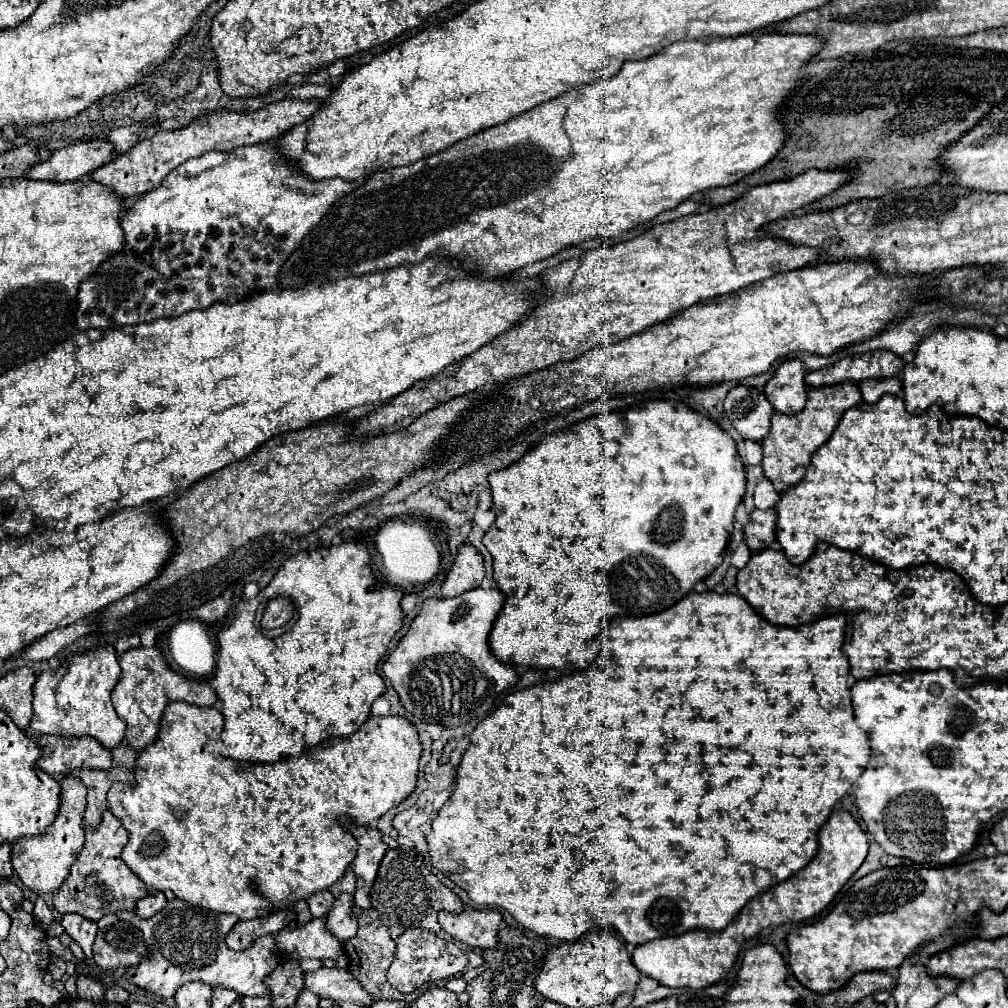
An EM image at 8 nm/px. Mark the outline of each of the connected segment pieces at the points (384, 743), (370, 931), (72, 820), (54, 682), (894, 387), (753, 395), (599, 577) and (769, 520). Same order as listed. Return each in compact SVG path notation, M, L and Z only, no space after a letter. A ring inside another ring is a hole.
M186 701L170 703L160 721L160 733L156 741L148 747L144 747L136 757L136 783L134 785L122 785L114 783L108 791L108 805L110 811L122 821L124 829L128 829L128 843L122 851L122 861L152 889L156 891L172 891L178 899L184 899L192 905L218 911L218 913L234 913L240 919L256 919L271 913L287 910L300 899L308 899L312 893L320 889L330 889L346 871L346 867L352 863L356 855L356 839L352 833L338 823L340 817L348 815L356 825L370 825L372 821L380 819L388 809L396 807L400 801L404 801L416 787L416 773L418 773L418 759L422 755L422 743L418 739L416 727L404 719L404 717L368 717L368 721L350 737L330 737L324 743L318 743L316 747L310 747L302 751L300 755L280 759L278 763L260 763L260 765L244 765L236 763L230 757L222 755L222 739L220 733L224 731L224 715L222 715L222 701L218 701L213 707L199 707L190 705Z
M390 849L390 851L386 851L386 855L384 855L384 859L380 863L380 869L378 869L378 877L376 877L376 881L374 881L374 885L370 889L370 901L372 901L370 909L356 909L354 907L354 915L358 917L358 933L352 939L344 941L344 953L348 957L348 971L360 981L362 989L366 989L366 993L370 997L402 1000L411 1003L425 992L426 987L424 986L424 988L416 989L415 993L398 993L386 981L386 971L388 971L388 967L392 963L392 955L394 955L394 949L396 949L396 939L410 927L430 929L438 937L442 937L446 941L454 941L464 951L464 955L469 960L468 966L463 972L454 977L460 977L466 971L484 964L481 956L475 954L468 945L454 940L454 937L450 937L438 925L436 915L438 915L440 909L460 913L464 907L462 907L462 901L448 887L440 885L436 875L424 865L422 857L414 849L408 849L408 851Z
M68 775L60 781L60 809L56 821L40 837L20 837L12 843L12 867L20 881L34 893L56 893L68 875L70 865L84 845L84 809L86 809L86 787L76 775Z
M102 645L94 651L70 655L58 669L44 671L34 685L34 715L30 729L42 735L82 737L90 735L106 749L114 749L126 731L126 721L114 711L110 693L120 677L118 653L112 645Z
M894 377L892 379L864 379L858 383L858 387L866 403L876 403L886 393L898 395L902 391L902 381Z
M736 385L728 391L724 413L744 439L760 441L770 429L774 407L768 403L762 391L746 385Z
M638 393L638 395L630 397L630 405L622 403L622 399L618 399L618 401L620 403L616 403L614 409L608 409L608 411L606 411L606 403L590 403L584 409L578 409L576 413L570 413L568 415L568 447L556 447L556 429L550 427L550 425L546 425L544 427L544 439L534 449L530 449L520 461L512 463L510 467L494 471L494 473L488 475L488 483L490 483L490 489L492 489L492 501L494 501L492 511L496 513L496 521L494 521L494 529L496 531L486 531L486 535L484 535L482 541L484 541L486 549L492 555L494 581L496 581L498 589L506 595L506 603L504 603L504 607L502 607L502 611L500 611L494 627L492 627L492 633L490 633L490 647L492 647L494 655L496 655L496 659L500 659L502 663L508 663L508 665L528 665L532 669L562 669L562 671L572 669L572 671L580 671L580 669L588 667L598 657L598 653L600 653L600 649L604 645L598 639L598 635L600 635L600 621L602 619L614 619L614 617L622 617L622 615L642 617L642 615L652 615L652 613L658 613L658 611L664 611L664 609L672 607L674 603L678 603L680 599L684 599L698 581L706 579L708 573L712 573L712 569L716 569L716 565L720 565L720 561L724 557L724 551L726 551L726 545L728 545L728 537L730 537L730 527L734 523L734 511L736 511L738 503L742 501L742 495L744 495L744 489L746 489L746 471L744 471L744 463L742 463L742 459L740 459L738 451L736 451L734 439L726 431L722 431L708 415L702 415L702 413L690 409L686 403L676 401L676 399L660 399L660 397L652 395L652 393Z
M754 509L744 527L744 541L752 553L768 549L776 541L776 511Z

